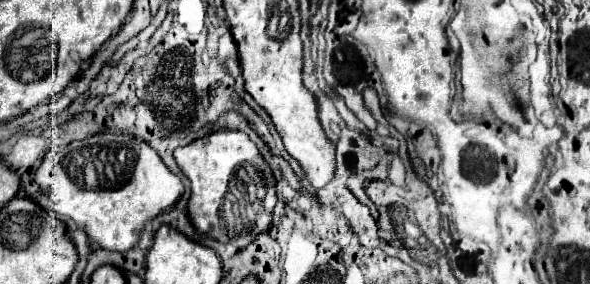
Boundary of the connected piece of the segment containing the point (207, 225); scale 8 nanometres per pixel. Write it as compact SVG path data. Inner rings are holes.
M239 130L213 132L205 138L193 140L191 144L187 144L183 148L177 148L173 156L175 156L179 168L183 170L183 174L191 180L191 198L187 204L187 212L189 212L193 226L201 234L207 234L219 242L233 244L237 248L245 248L247 244L251 244L255 240L255 236L259 232L269 230L271 212L277 202L275 178L271 174L271 168L263 160L261 152L257 150L257 146L249 140L249 136L245 132L239 132Z

